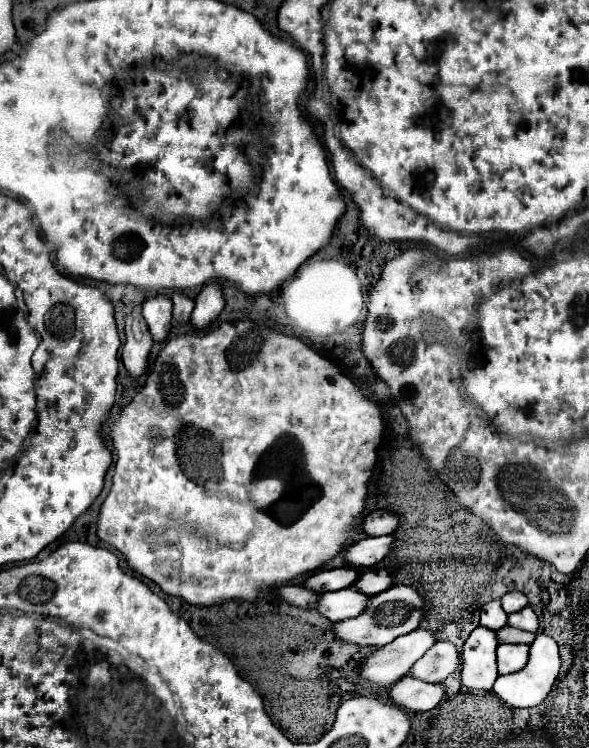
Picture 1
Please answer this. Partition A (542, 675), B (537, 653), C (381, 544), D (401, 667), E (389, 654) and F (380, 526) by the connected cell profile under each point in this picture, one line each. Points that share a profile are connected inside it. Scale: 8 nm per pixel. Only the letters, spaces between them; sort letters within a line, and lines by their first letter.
A B
C
D E
F

